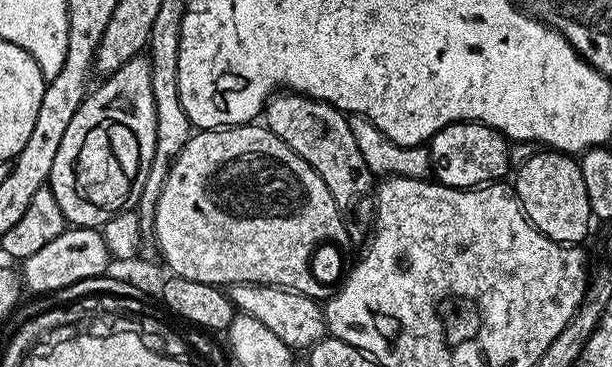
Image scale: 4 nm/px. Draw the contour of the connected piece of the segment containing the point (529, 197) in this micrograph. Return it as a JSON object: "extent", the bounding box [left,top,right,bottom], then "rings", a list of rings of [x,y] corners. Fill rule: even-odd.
{"extent":[513,149,593,245],"rings":[[[539,149],[517,167],[514,175],[513,194],[523,208],[523,214],[542,235],[568,245],[584,242],[582,239],[587,235],[587,226],[593,223],[593,216],[578,158],[562,151]]]}

